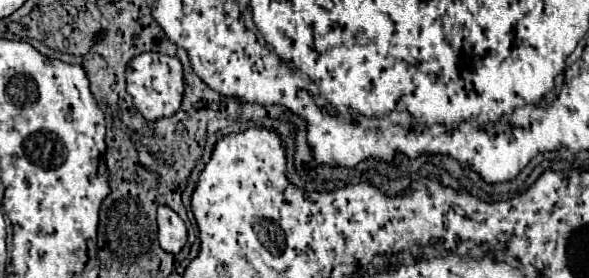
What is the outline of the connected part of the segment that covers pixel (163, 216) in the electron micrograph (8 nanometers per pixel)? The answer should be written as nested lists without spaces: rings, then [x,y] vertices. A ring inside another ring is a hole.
[[[159,206],[157,224],[159,224],[159,244],[161,244],[161,248],[165,252],[179,254],[181,248],[187,244],[185,222],[169,206]]]

